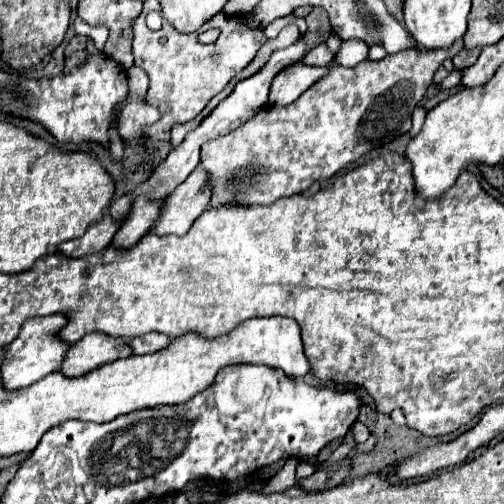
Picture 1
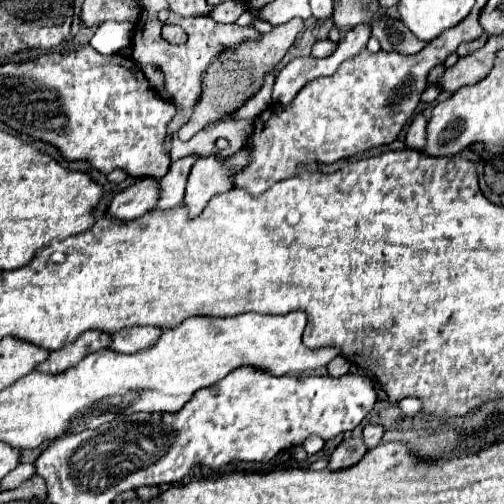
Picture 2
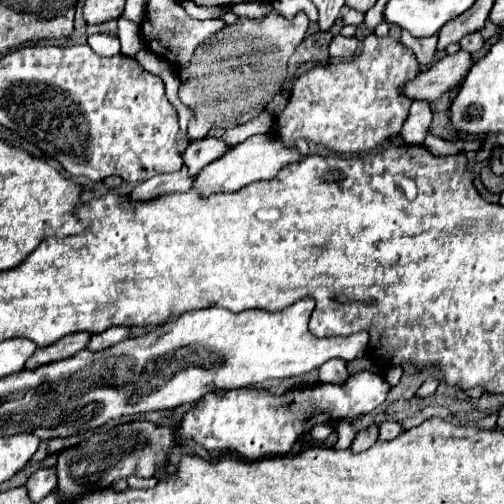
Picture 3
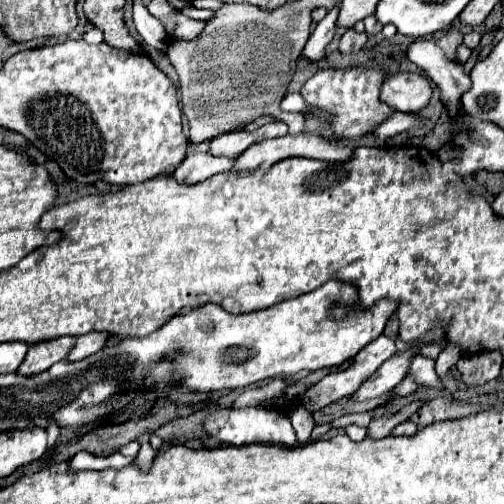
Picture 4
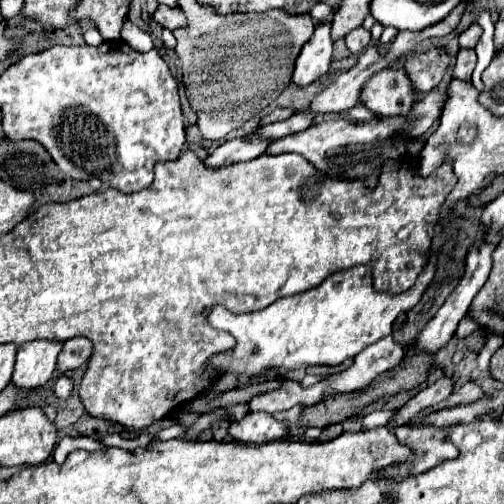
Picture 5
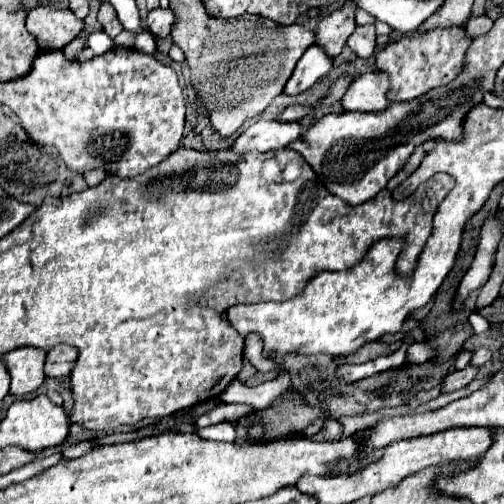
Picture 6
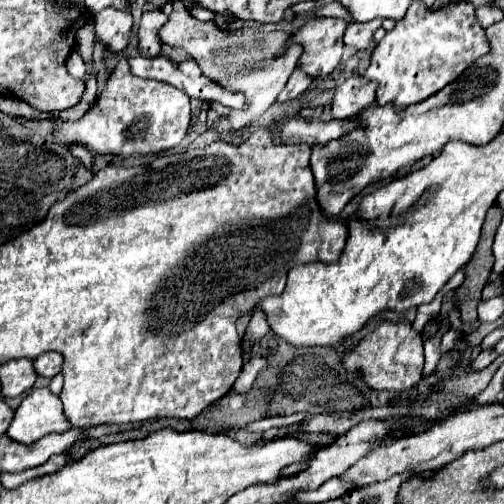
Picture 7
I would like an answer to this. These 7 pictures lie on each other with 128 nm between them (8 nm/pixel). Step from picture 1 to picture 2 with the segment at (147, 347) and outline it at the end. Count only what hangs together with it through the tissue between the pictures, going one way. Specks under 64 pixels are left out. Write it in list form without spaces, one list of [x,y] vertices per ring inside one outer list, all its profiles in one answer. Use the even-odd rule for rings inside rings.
[[[138,326],[138,328],[128,328],[112,334],[112,350],[116,352],[138,352],[146,346],[150,346],[158,336],[160,328],[154,326]]]

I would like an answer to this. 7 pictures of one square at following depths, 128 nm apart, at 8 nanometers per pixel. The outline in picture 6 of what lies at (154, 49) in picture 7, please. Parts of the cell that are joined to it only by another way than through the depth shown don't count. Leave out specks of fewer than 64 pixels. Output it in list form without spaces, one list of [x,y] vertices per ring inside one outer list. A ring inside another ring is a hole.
[[[156,8],[156,10],[150,10],[148,16],[146,16],[146,24],[142,24],[142,30],[150,32],[154,38],[166,38],[170,34],[170,28],[172,28],[172,22],[174,22],[174,12],[170,8]]]

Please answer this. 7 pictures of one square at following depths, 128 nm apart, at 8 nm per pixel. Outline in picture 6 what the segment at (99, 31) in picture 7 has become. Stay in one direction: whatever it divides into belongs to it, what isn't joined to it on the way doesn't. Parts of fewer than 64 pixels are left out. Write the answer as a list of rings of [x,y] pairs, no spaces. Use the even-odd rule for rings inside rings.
[[[102,4],[100,6],[100,12],[98,12],[98,20],[104,28],[104,32],[110,36],[110,38],[116,38],[124,28],[116,16],[116,10],[110,6],[110,4]]]

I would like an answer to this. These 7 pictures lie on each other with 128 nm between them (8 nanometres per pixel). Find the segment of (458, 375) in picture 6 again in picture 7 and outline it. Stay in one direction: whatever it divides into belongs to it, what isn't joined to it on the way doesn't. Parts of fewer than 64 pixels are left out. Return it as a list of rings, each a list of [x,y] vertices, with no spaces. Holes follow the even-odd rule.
[[[494,348],[482,350],[482,352],[478,354],[478,358],[472,362],[472,368],[474,368],[474,370],[482,370],[482,368],[486,368],[490,362],[494,362],[496,358],[498,358],[498,354],[494,352]]]

